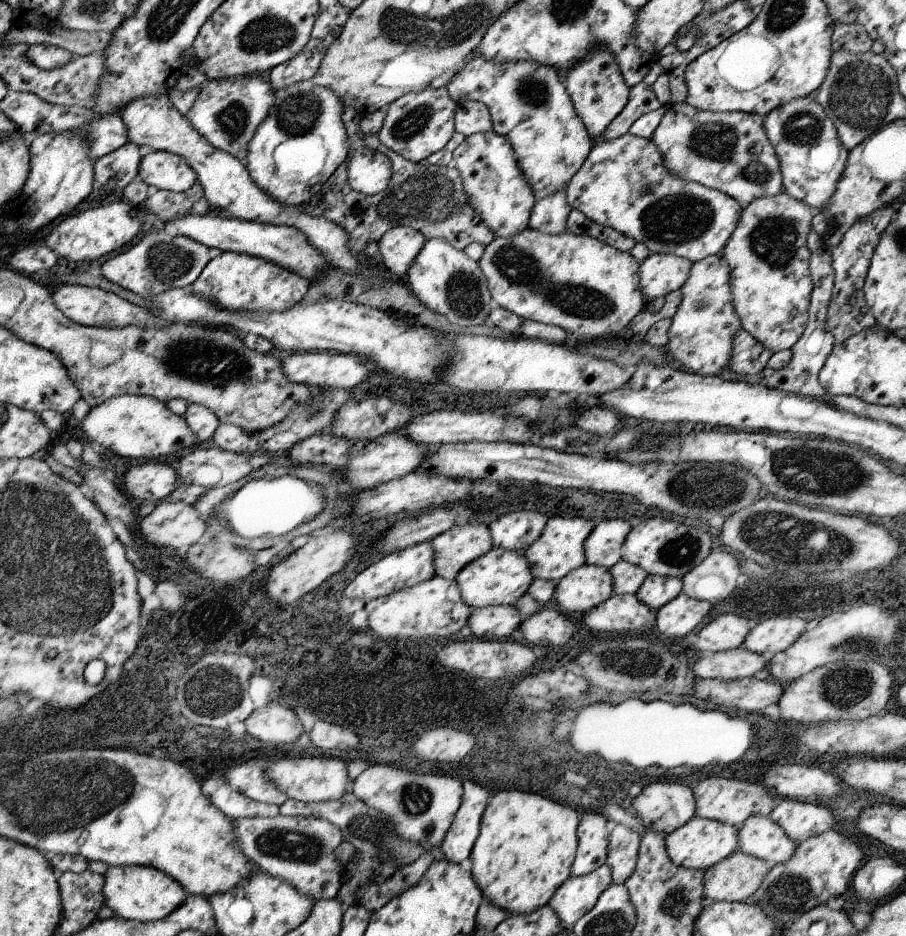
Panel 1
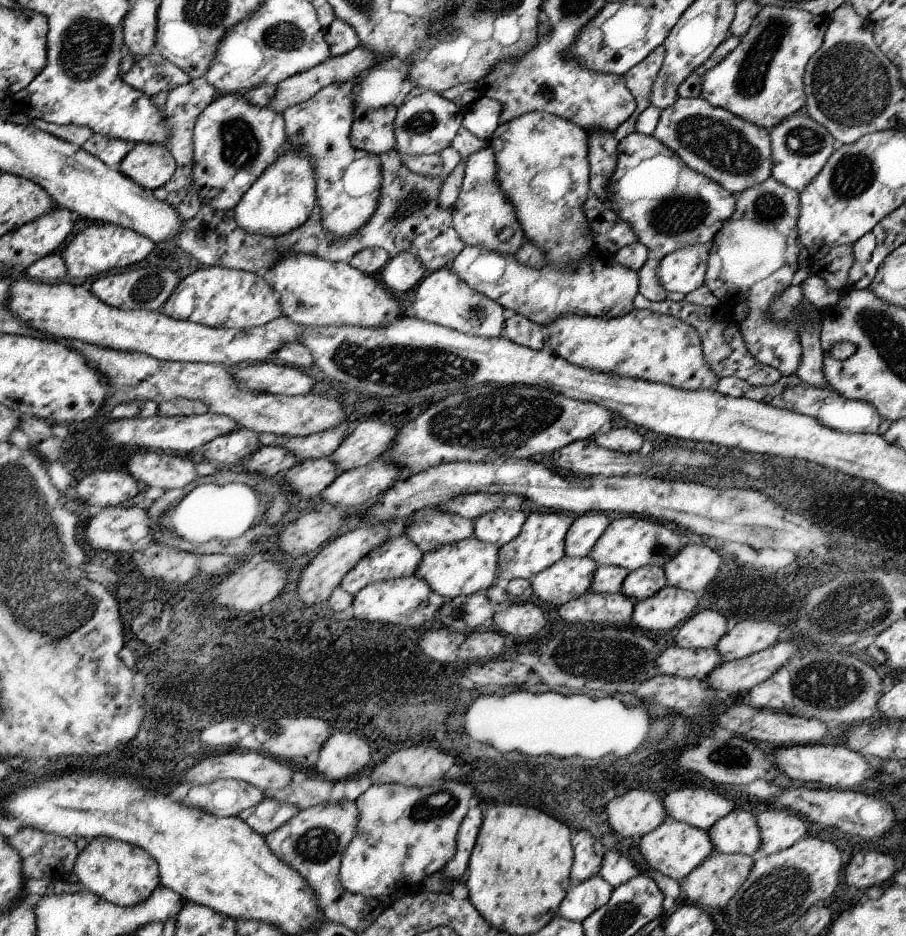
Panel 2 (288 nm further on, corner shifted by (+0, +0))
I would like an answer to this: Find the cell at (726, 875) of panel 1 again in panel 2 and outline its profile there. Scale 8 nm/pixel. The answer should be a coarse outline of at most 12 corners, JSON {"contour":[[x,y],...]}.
{"contour":[[711,852],[679,882],[681,900],[723,908],[755,860]]}

